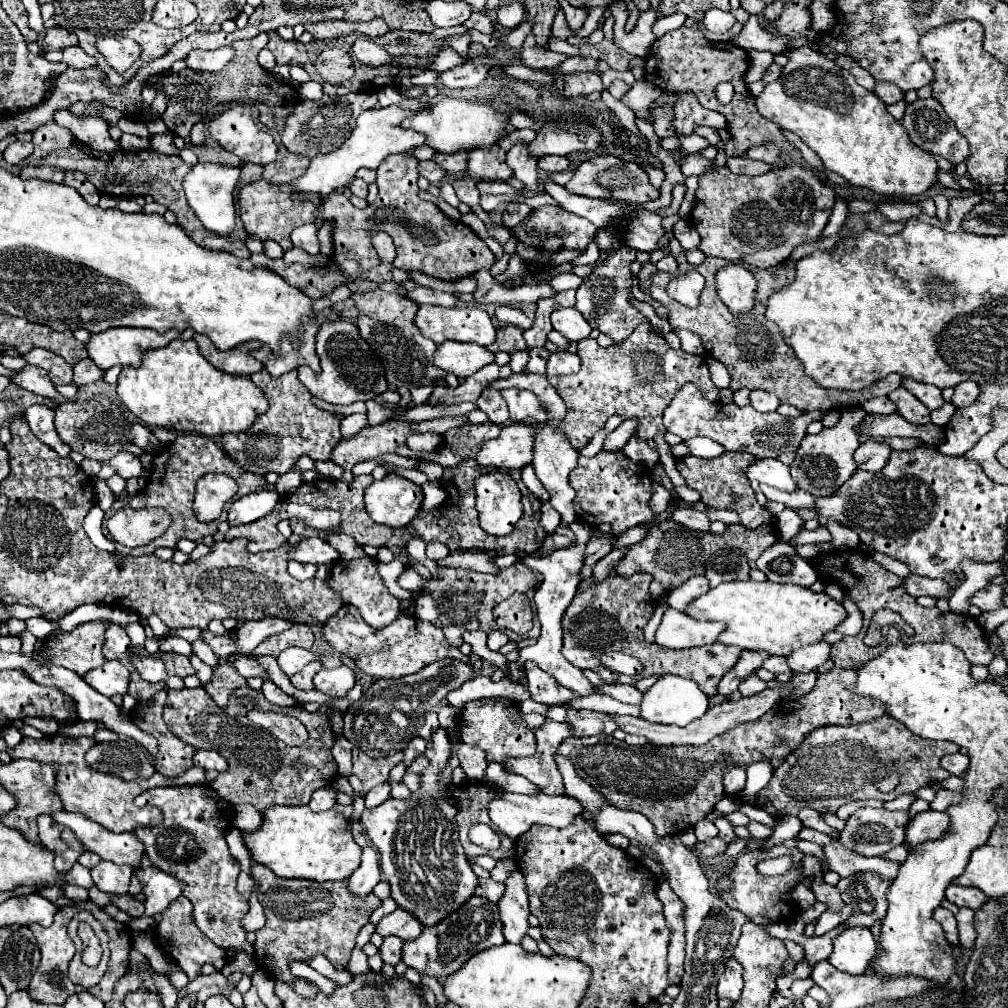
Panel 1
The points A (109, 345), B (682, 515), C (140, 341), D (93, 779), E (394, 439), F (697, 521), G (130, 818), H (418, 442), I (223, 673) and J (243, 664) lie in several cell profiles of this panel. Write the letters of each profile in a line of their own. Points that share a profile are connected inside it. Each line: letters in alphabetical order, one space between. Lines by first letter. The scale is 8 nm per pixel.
A C
B F
D G
E
H
I
J

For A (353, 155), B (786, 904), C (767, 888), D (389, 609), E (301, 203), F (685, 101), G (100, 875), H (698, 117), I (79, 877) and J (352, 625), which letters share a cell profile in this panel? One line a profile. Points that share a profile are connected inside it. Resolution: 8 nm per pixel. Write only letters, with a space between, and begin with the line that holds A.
A
B C
D
E
F H
G
I
J

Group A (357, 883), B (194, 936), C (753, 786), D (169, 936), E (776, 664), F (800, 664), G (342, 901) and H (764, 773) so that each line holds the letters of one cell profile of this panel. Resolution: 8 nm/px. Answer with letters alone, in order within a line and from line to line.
A
B D
C H
E
F
G

